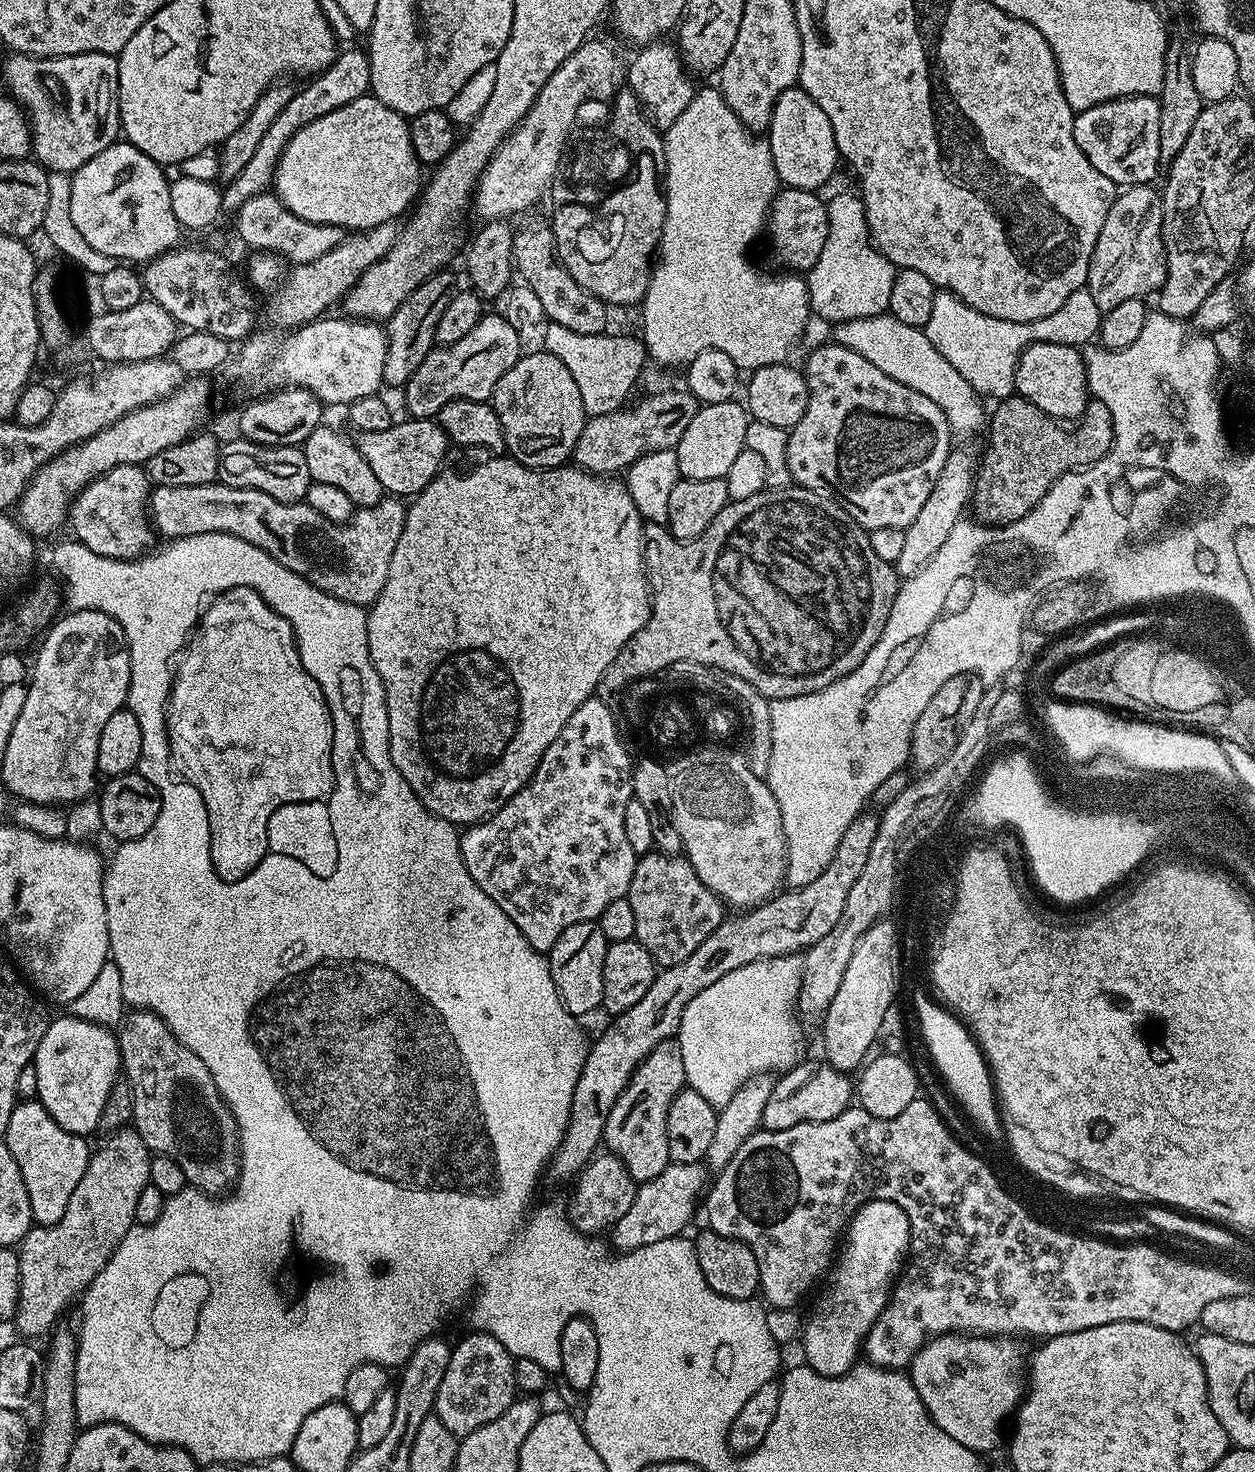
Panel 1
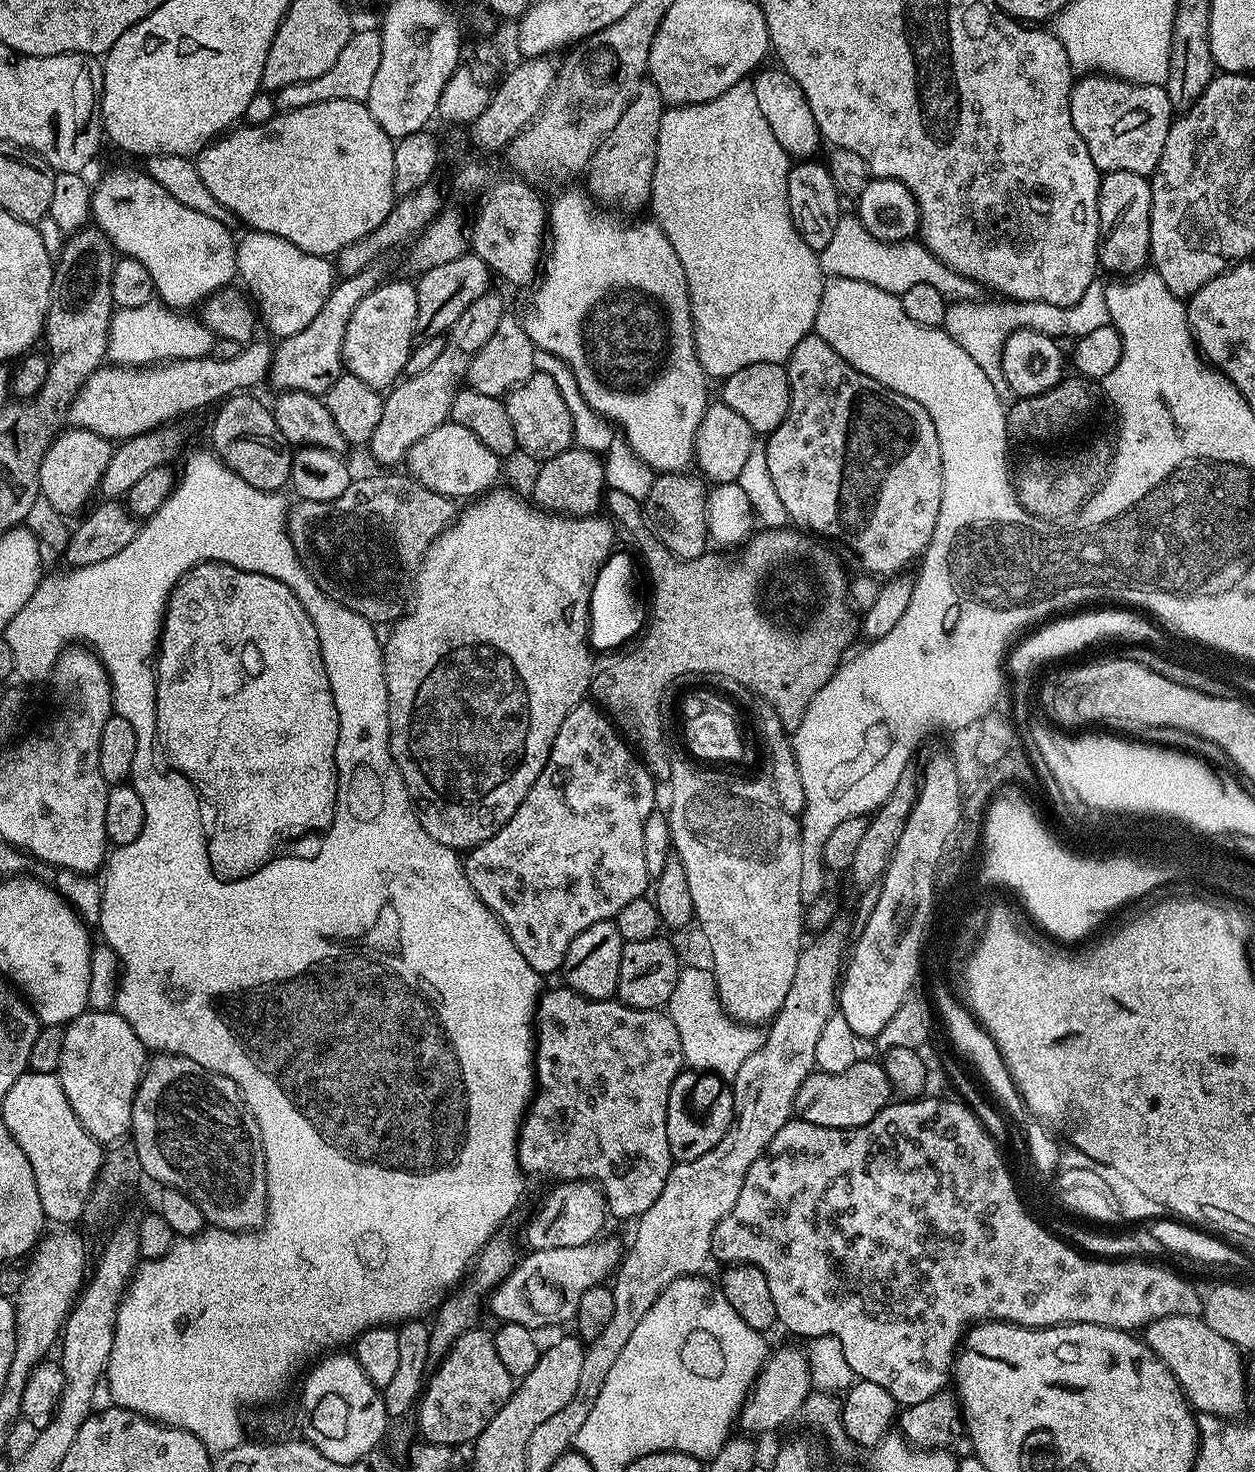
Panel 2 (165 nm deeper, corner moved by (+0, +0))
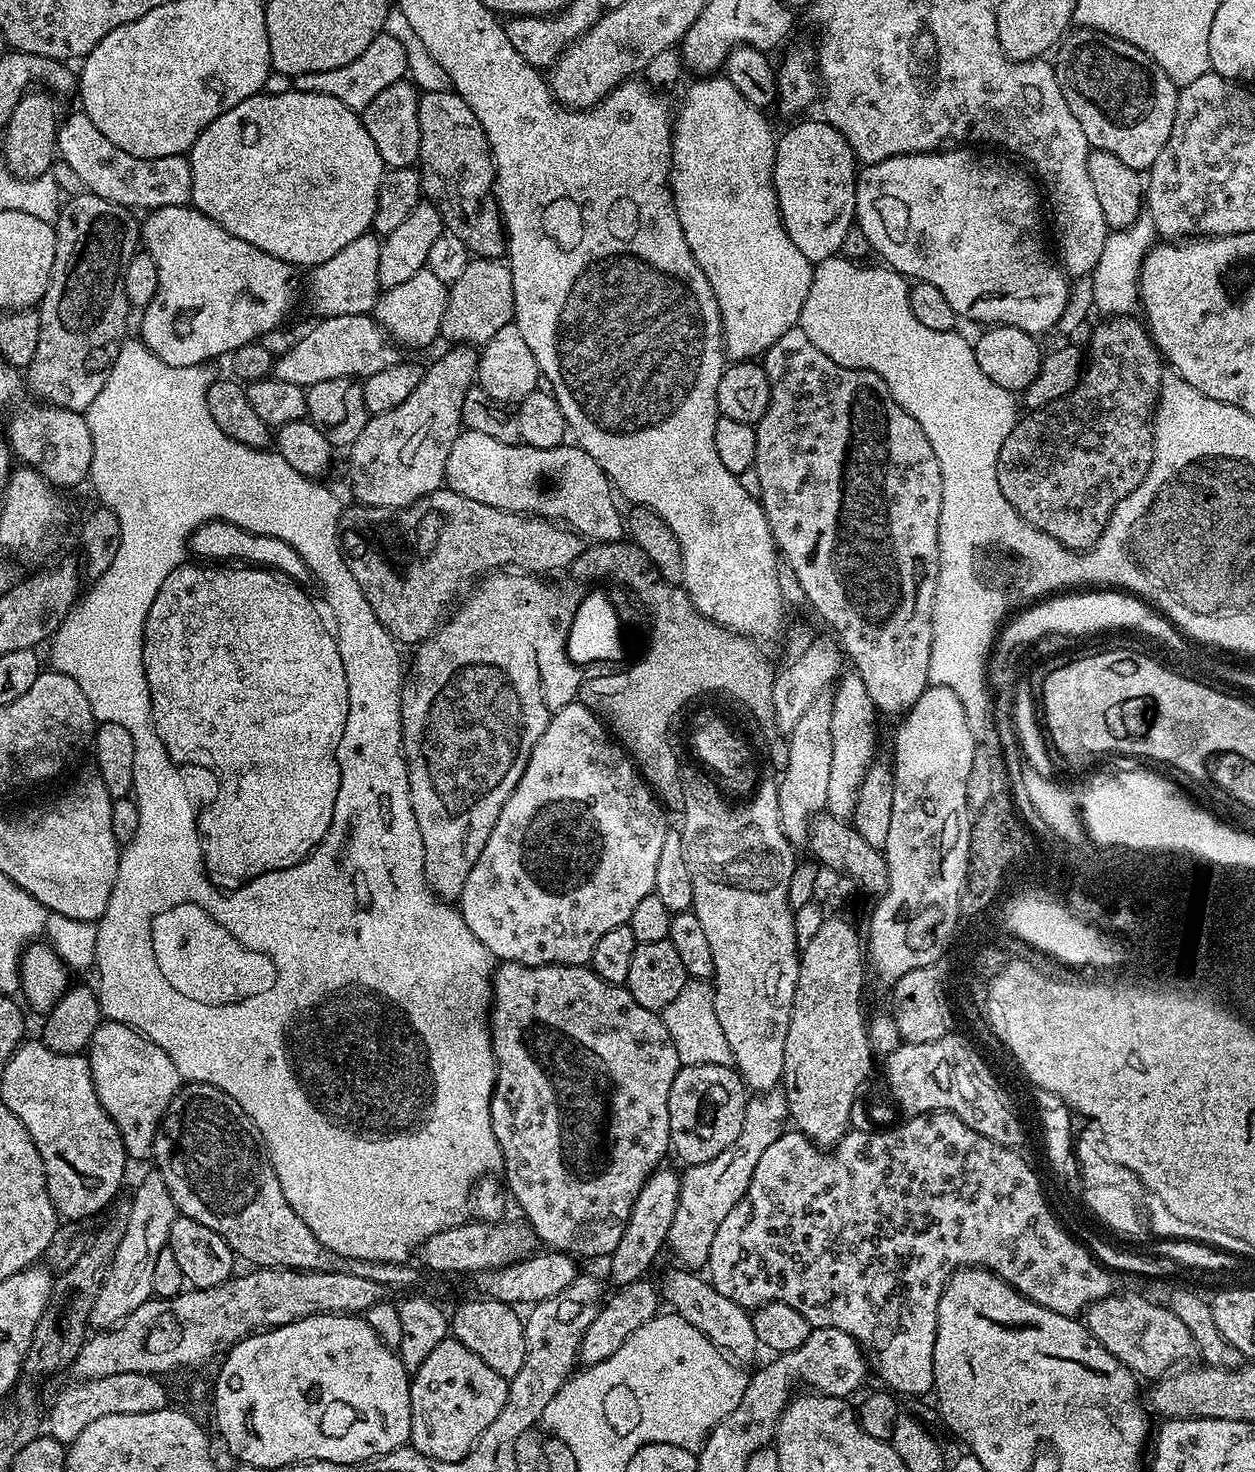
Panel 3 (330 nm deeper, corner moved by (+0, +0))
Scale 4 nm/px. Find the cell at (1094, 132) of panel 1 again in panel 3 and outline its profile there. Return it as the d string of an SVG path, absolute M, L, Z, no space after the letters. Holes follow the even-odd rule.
M1077 27L1069 31L1060 41L1055 56L1054 67L1058 86L1062 86L1062 98L1066 98L1066 106L1070 106L1074 118L1078 118L1078 126L1082 126L1082 134L1086 134L1089 145L1095 151L1114 154L1118 162L1126 162L1126 166L1131 168L1151 168L1158 154L1162 154L1162 146L1166 146L1170 130L1174 130L1180 97L1176 84L1168 77L1166 70L1162 70L1154 58L1138 50L1138 46L1130 46L1130 42L1105 32L1096 32L1093 28Z

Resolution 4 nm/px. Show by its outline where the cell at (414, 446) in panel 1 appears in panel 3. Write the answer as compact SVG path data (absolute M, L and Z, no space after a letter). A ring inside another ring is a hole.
M464 430L454 442L450 458L446 458L444 478L447 487L466 498L474 498L474 502L486 502L486 506L494 506L507 512L542 516L571 528L592 542L618 540L626 532L626 520L622 512L616 509L617 497L608 475L602 470L602 466L598 466L598 462L594 462L594 458L587 456L579 446L568 442L557 448L535 448L523 442L503 444L498 442L498 438Z

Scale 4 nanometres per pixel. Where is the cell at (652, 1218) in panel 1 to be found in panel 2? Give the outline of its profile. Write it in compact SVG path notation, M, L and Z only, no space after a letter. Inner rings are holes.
M609 1234L601 1235L599 1238L586 1242L582 1246L558 1246L558 1250L532 1250L527 1254L529 1256L521 1255L516 1261L514 1270L510 1273L497 1288L492 1289L490 1299L492 1299L492 1312L497 1316L497 1321L505 1324L517 1324L518 1326L526 1326L533 1330L541 1330L540 1328L552 1328L555 1324L564 1324L567 1322L575 1321L576 1311L578 1310L578 1302L582 1302L582 1294L586 1294L586 1290L590 1290L590 1286L598 1286L604 1284L615 1273L616 1269L620 1267L622 1259L622 1244L615 1240L614 1237L608 1236Z

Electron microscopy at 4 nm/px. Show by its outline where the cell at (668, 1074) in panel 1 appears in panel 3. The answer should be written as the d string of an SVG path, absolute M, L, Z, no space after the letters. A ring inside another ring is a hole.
M501 963L495 969L492 978L492 1005L490 1008L490 1031L492 1034L492 1053L496 1059L496 1085L492 1091L492 1101L490 1102L490 1122L494 1126L494 1138L500 1147L500 1159L502 1161L502 1177L503 1183L506 1185L506 1192L509 1197L516 1199L516 1204L521 1208L523 1219L532 1225L532 1229L536 1231L537 1237L541 1241L544 1240L549 1249L553 1252L567 1252L568 1255L577 1258L583 1256L601 1256L607 1258L618 1246L618 1242L622 1242L622 1234L626 1230L626 1222L630 1218L630 1210L634 1206L634 1202L638 1198L638 1194L642 1190L642 1186L650 1178L650 1174L661 1167L664 1155L669 1155L672 1139L670 1138L670 1106L668 1099L670 1098L670 1086L674 1082L674 1078L681 1068L680 1059L678 1058L678 1050L674 1046L674 1042L670 1038L670 1030L666 1030L663 1019L657 1013L646 1010L646 1006L638 1006L638 1002L634 1002L634 998L628 992L627 987L619 984L607 984L602 978L598 978L591 967L583 964L551 964L550 966L526 966L525 964L509 964Z

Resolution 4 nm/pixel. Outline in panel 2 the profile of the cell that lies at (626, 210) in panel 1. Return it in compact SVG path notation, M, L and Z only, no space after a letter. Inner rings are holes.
M645 78L638 86L630 106L622 110L618 126L614 126L614 130L606 134L598 151L592 156L596 166L594 170L587 170L586 176L592 179L590 192L593 197L601 196L606 203L617 204L620 208L649 207L658 146L658 126L665 107L662 94L658 94L658 86L654 86L651 79Z

